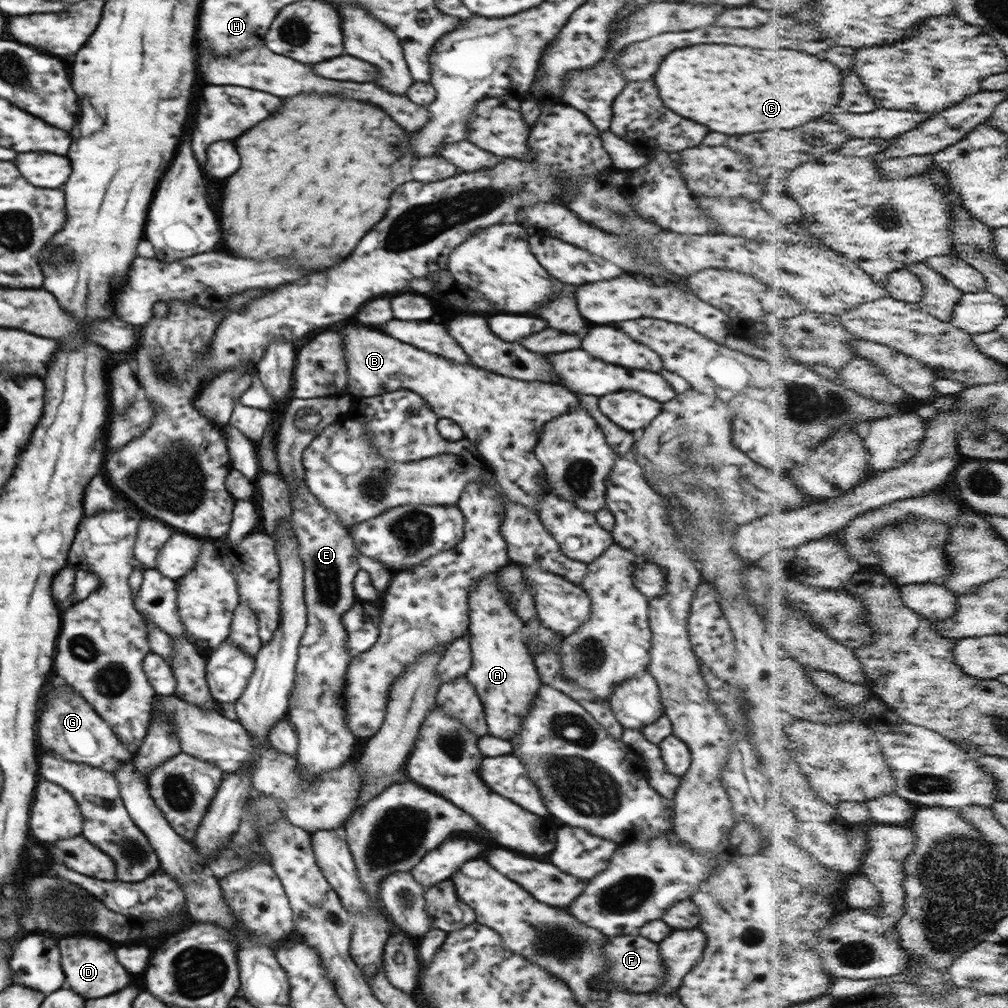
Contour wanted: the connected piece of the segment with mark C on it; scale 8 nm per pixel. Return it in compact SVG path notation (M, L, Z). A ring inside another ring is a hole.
M698 44L670 52L654 82L672 112L722 134L792 130L840 106L844 72L828 60L800 50L756 50L726 44Z

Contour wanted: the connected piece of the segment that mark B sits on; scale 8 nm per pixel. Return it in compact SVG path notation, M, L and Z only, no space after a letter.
M348 326L342 328L342 334L346 336L346 358L348 358L347 394L354 399L378 396L379 393L400 389L408 389L419 394L430 404L439 418L449 418L458 424L465 438L474 444L489 464L490 472L493 473L495 481L500 485L507 499L538 514L537 502L548 493L548 490L539 483L539 474L543 474L545 468L537 459L535 448L547 422L579 407L579 400L574 392L562 384L511 379L470 363L458 364L443 356L414 348L410 344L402 344L400 340L386 336L382 332Z

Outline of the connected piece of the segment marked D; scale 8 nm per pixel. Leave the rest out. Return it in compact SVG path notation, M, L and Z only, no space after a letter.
M76 935L60 937L61 967L66 985L85 1000L114 994L130 984L130 974L118 964L114 948L98 937Z

